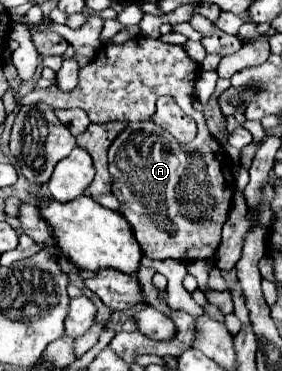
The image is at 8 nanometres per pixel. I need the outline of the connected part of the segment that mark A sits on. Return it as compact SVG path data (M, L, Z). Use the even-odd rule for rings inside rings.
M137 35L123 45L105 43L95 59L79 69L79 85L73 91L61 91L55 85L47 89L33 89L29 95L21 97L21 105L47 103L53 109L83 109L93 124L121 121L125 129L115 137L109 147L109 173L113 177L111 193L119 201L119 213L133 227L133 235L141 245L141 251L149 259L179 259L179 261L195 261L195 259L215 259L215 251L221 239L221 227L231 211L231 201L235 193L235 177L231 171L231 161L227 159L221 143L209 133L203 113L195 111L193 101L197 99L195 83L197 83L199 65L189 59L181 45L169 45L161 39L151 39ZM161 95L171 95L177 99L179 107L197 121L199 135L189 147L181 147L171 133L159 131L153 123L155 101Z

